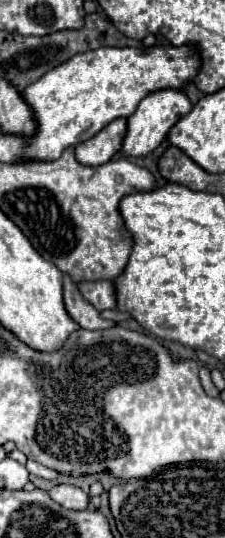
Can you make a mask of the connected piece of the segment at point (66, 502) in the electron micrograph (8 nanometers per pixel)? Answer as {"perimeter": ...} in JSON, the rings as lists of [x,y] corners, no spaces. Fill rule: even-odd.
{"perimeter":[[[55,485],[49,491],[49,495],[55,503],[59,503],[65,509],[85,509],[89,503],[87,493],[83,493],[79,487],[73,485]]]}

